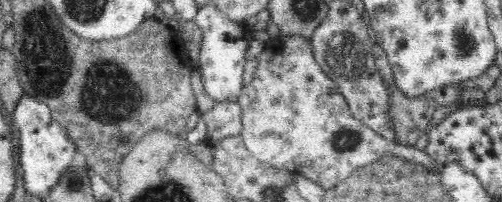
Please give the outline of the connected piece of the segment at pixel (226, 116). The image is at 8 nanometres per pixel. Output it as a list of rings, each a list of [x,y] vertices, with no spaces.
[[[237,102],[217,103],[201,118],[206,123],[208,133],[205,143],[211,147],[227,137],[238,136],[243,127],[241,109]]]

